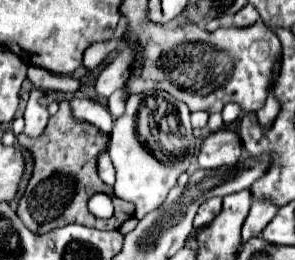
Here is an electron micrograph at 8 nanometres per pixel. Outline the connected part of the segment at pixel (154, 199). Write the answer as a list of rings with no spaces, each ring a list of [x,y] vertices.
[[[130,94],[126,100],[124,114],[114,120],[114,128],[110,132],[110,158],[116,168],[116,184],[114,194],[126,202],[132,202],[136,206],[136,218],[142,220],[148,212],[160,208],[168,196],[168,192],[176,186],[178,176],[186,170],[186,162],[166,166],[162,164],[154,152],[150,152],[140,140],[136,132],[136,114],[140,106],[140,94]]]

